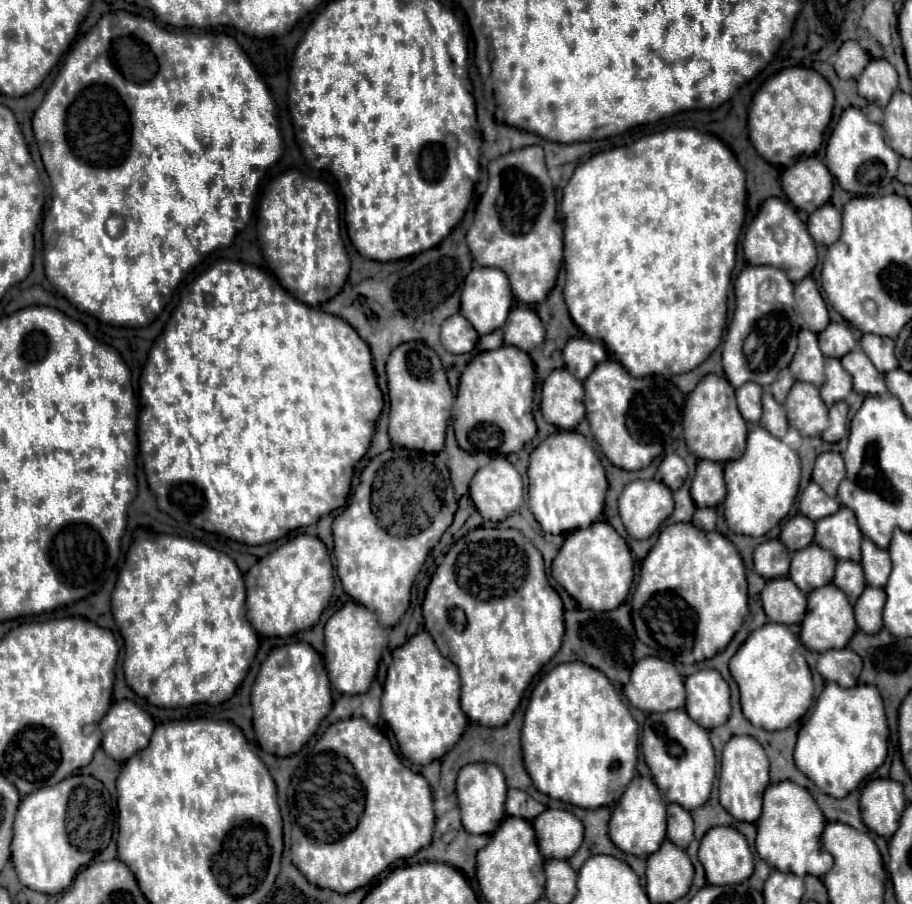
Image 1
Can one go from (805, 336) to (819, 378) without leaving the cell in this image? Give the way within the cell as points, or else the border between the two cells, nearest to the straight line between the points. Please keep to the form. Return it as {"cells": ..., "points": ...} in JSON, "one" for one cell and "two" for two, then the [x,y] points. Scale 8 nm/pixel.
{"cells":"one","points":[[805,369]]}

